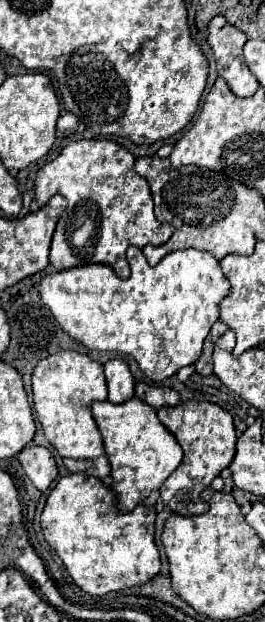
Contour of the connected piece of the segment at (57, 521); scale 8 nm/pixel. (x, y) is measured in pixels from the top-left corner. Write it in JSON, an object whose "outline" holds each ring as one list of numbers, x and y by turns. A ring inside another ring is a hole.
{"outline":[[105,455,85,461,63,459,63,463,71,475,59,479,49,493,41,513,41,531,45,541,65,563,73,581,85,593,105,595,153,579,161,567,159,549,155,545,155,507,137,505,133,511,119,515,113,491,101,481,111,471]]}

